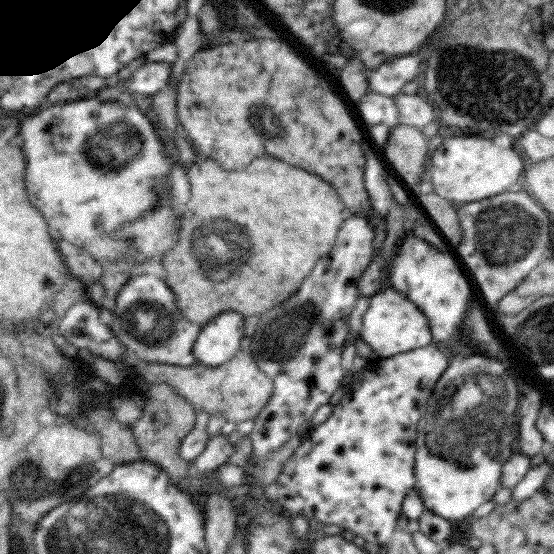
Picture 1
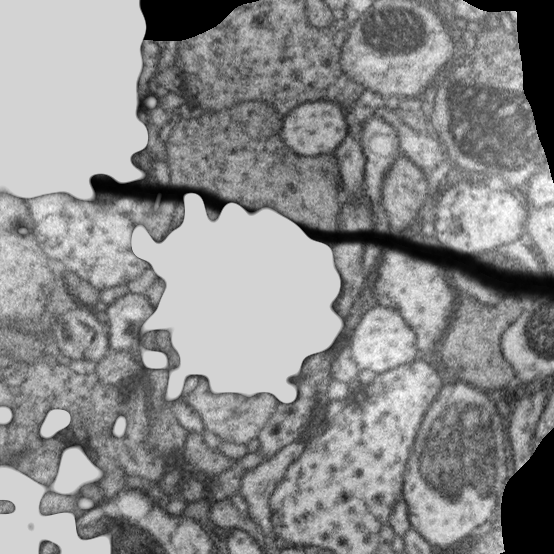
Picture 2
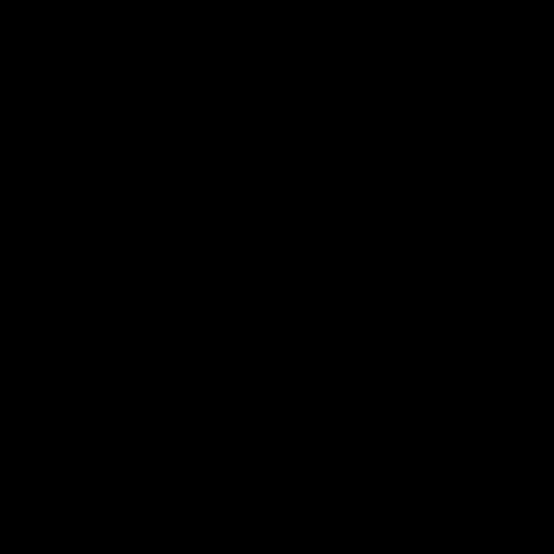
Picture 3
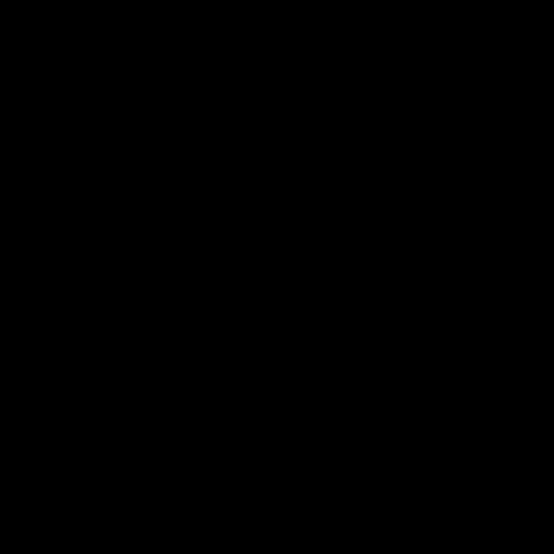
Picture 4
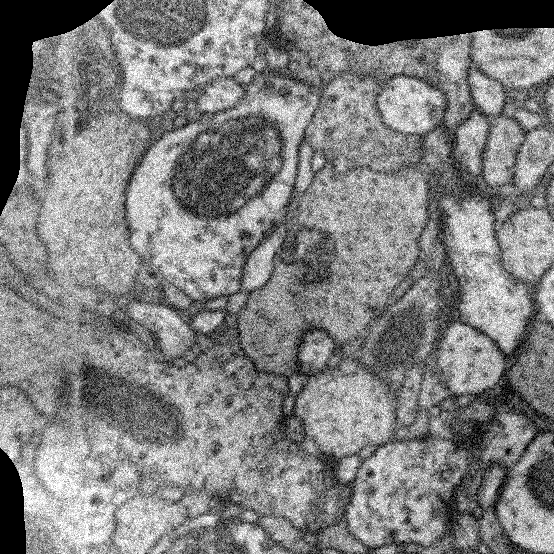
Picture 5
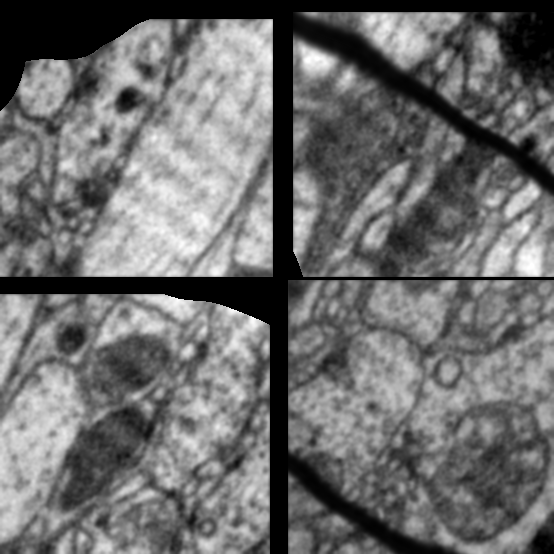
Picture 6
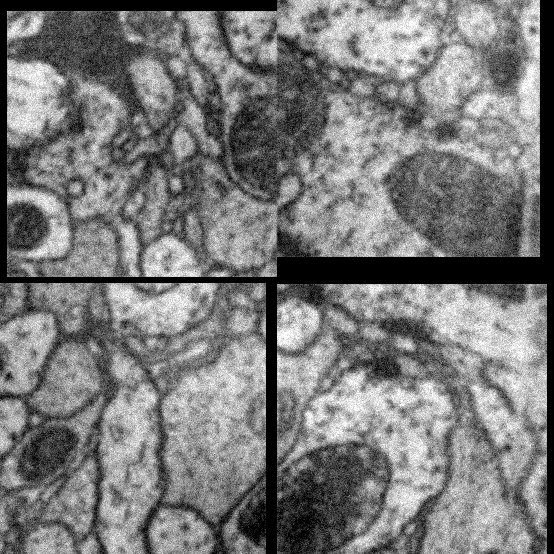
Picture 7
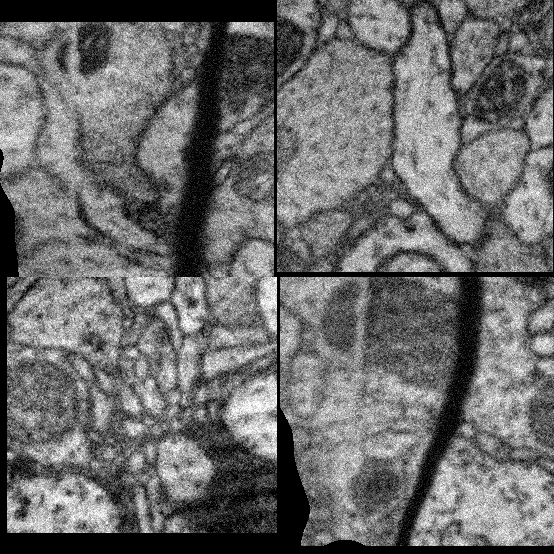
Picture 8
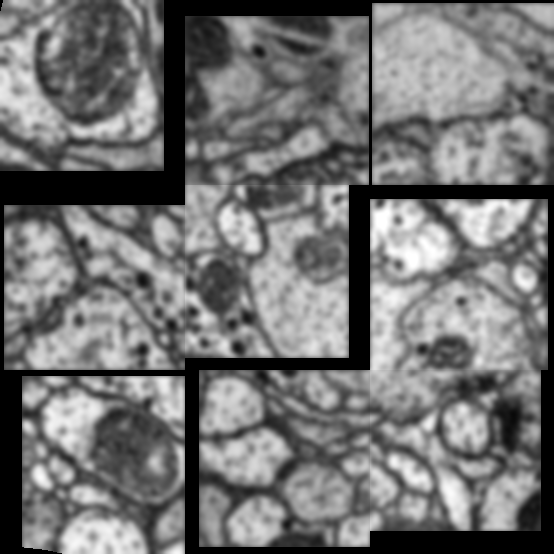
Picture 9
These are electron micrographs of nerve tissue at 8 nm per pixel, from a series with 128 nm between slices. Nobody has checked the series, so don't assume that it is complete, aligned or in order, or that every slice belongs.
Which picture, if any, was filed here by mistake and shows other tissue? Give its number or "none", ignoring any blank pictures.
6

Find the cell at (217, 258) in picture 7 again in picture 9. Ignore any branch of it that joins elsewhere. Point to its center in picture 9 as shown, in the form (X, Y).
(187, 225)

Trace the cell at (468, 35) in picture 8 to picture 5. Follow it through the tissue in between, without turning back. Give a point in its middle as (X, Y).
(507, 137)

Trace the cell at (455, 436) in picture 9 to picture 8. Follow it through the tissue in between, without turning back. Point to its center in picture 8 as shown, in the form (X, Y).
(381, 21)

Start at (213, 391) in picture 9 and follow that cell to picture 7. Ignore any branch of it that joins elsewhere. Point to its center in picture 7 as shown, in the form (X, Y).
(168, 267)

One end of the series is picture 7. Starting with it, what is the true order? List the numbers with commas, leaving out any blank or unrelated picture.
7, 8, 5, 2, 1, 9

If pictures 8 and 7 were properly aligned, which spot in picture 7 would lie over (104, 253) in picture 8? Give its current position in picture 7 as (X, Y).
(496, 355)

